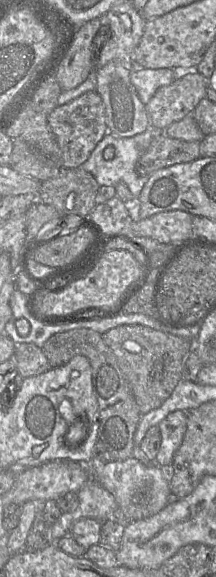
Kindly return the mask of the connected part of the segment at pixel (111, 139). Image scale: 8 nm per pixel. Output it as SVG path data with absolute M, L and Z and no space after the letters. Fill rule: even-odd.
M148 127L143 133L132 137L116 137L107 131L89 158L80 167L91 173L100 186L115 186L118 182L124 182L133 196L138 198L149 177L139 176L135 171L135 166L140 155L151 144L155 136L154 129L154 127ZM108 146L113 146L115 150L115 156L111 160L105 160L103 157L103 151Z

